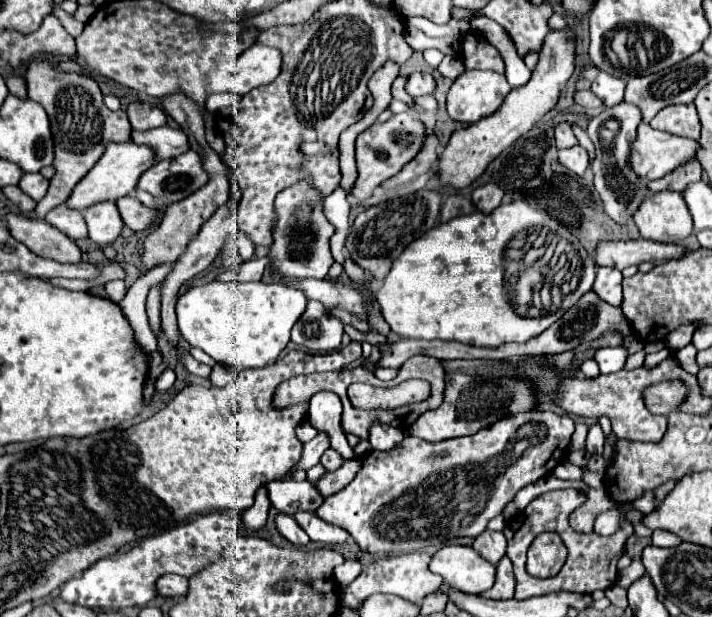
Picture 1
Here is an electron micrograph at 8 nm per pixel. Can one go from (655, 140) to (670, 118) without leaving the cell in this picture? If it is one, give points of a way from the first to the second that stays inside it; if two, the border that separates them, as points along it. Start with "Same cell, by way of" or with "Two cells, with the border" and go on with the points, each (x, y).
Two cells, with the border (649, 124), (652, 128), (655, 128), (656, 130), (669, 132), (670, 134), (676, 136), (683, 136), (698, 141)

